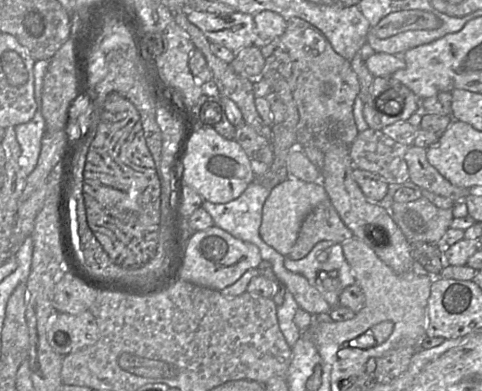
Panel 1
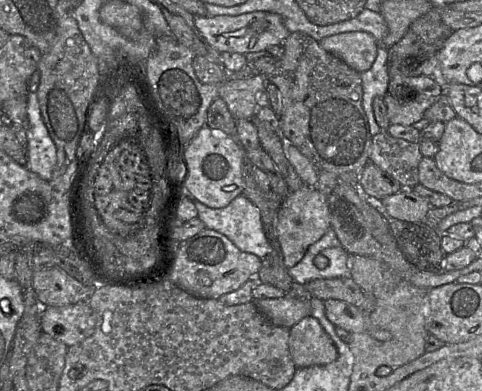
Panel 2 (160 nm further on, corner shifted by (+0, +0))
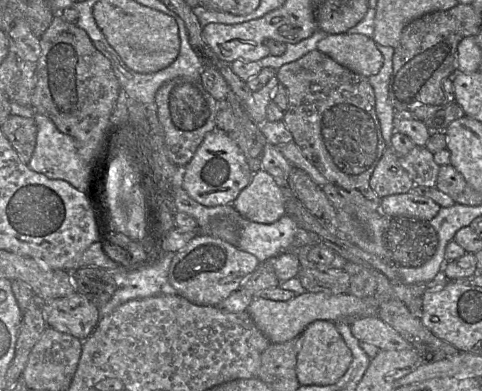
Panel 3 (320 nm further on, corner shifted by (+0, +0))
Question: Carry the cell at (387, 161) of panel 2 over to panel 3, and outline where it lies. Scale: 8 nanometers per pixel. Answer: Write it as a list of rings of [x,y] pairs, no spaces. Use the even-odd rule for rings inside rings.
[[[415,146],[407,155],[398,156],[400,166],[409,174],[415,185],[435,187],[439,168],[425,146]]]

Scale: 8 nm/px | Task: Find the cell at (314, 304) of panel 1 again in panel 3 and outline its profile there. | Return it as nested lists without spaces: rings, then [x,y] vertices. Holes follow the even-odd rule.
[[[377,315],[352,319],[350,329],[354,337],[360,342],[374,345],[380,350],[405,350],[411,348],[407,341]]]

